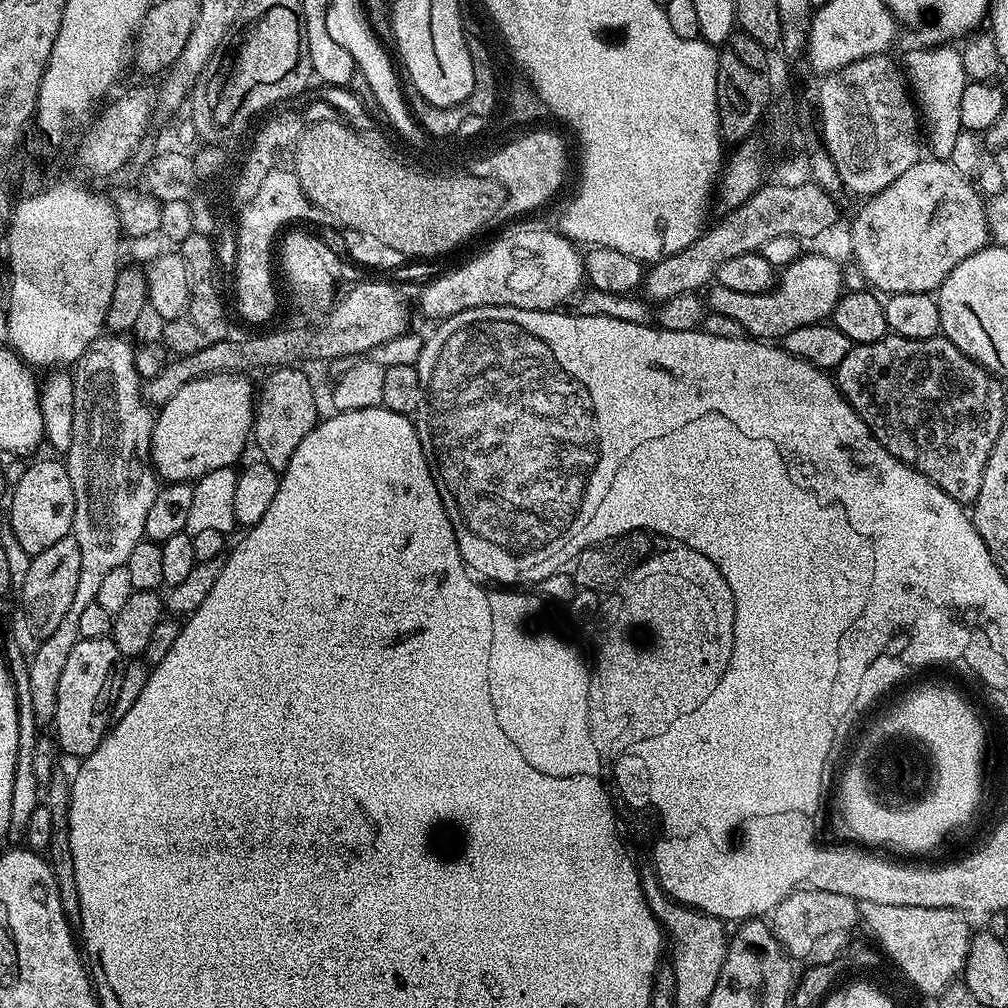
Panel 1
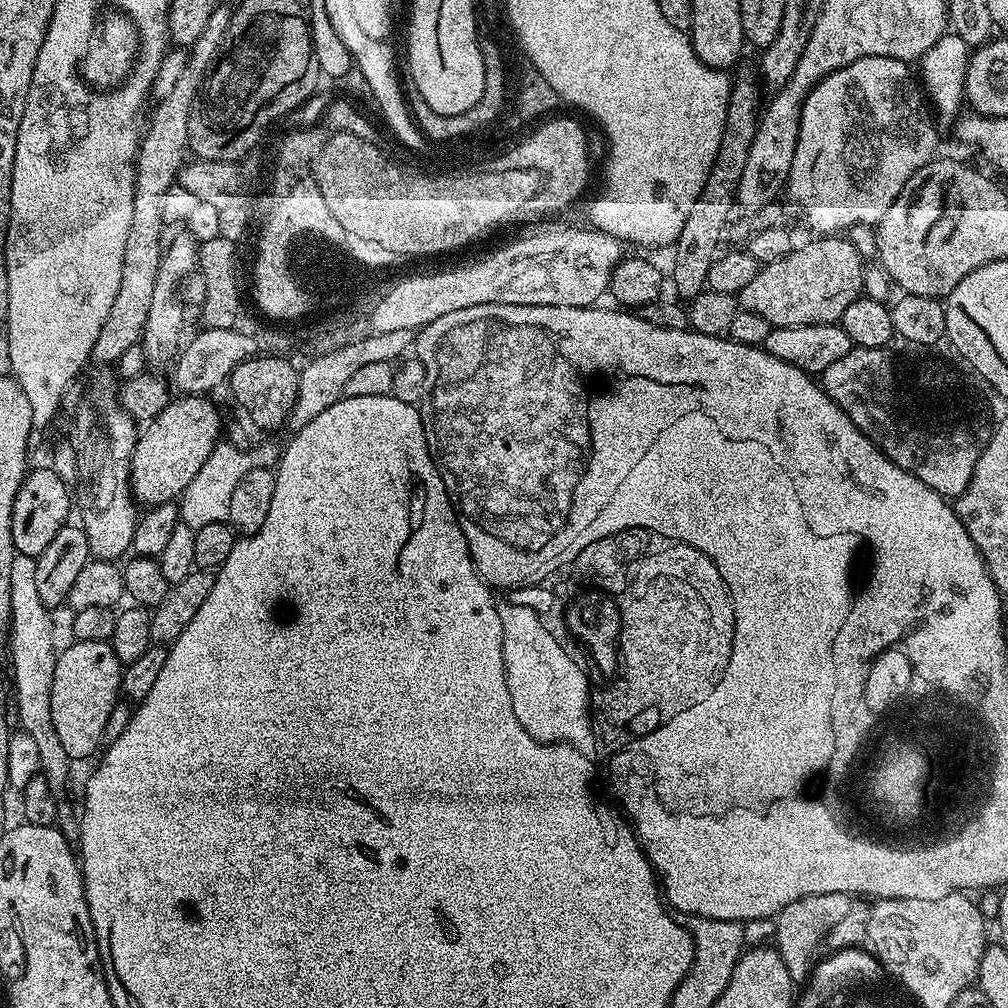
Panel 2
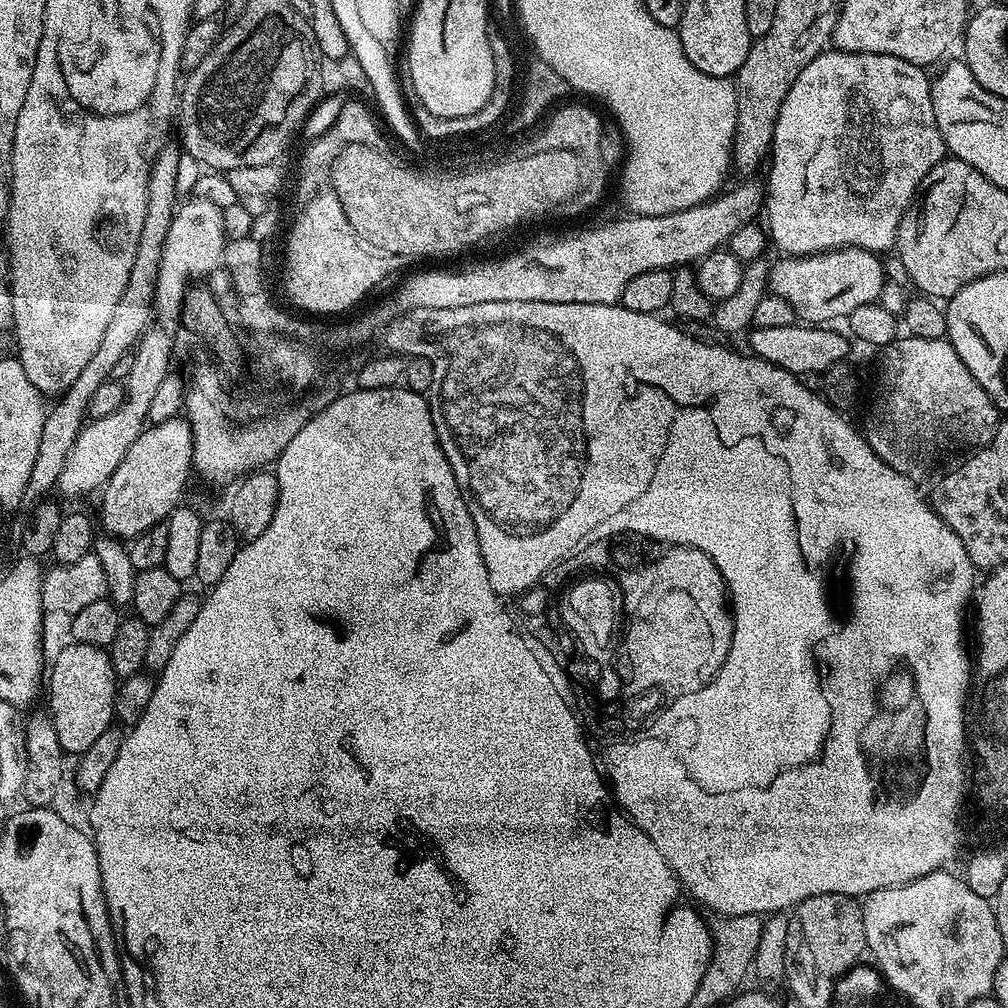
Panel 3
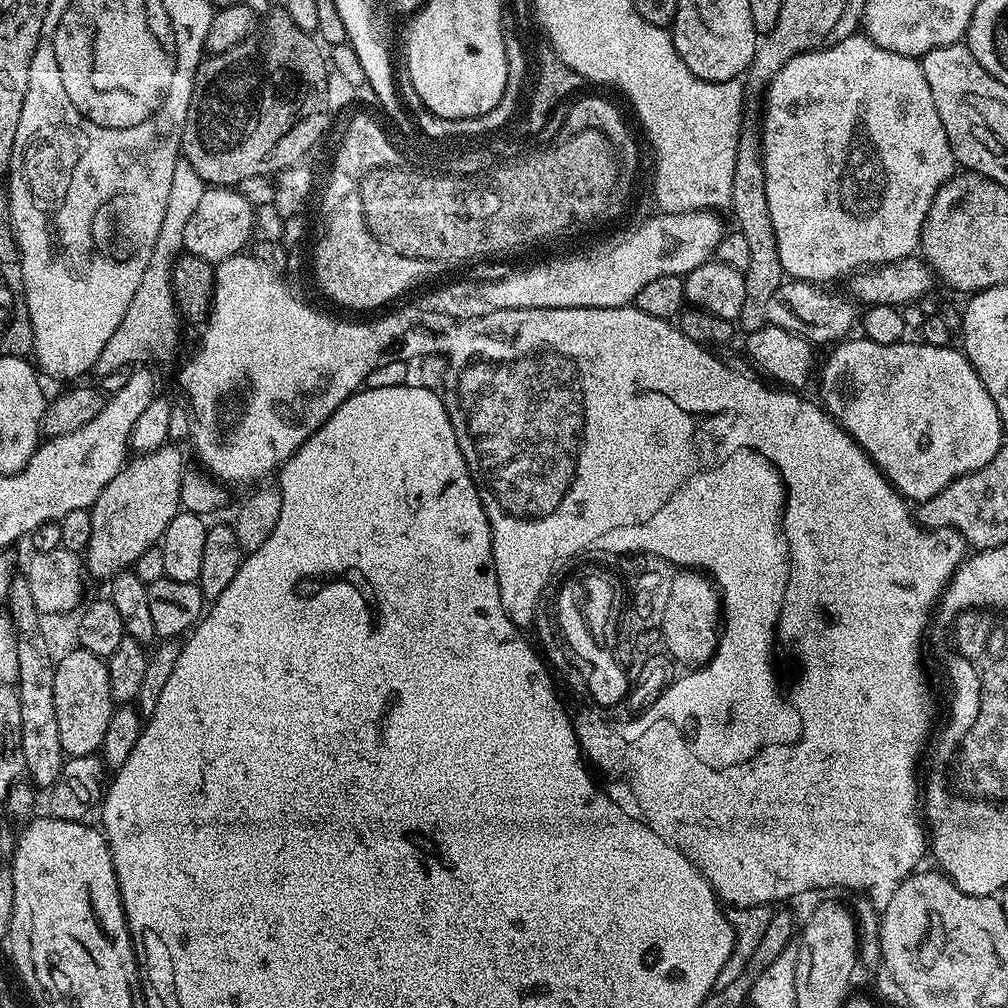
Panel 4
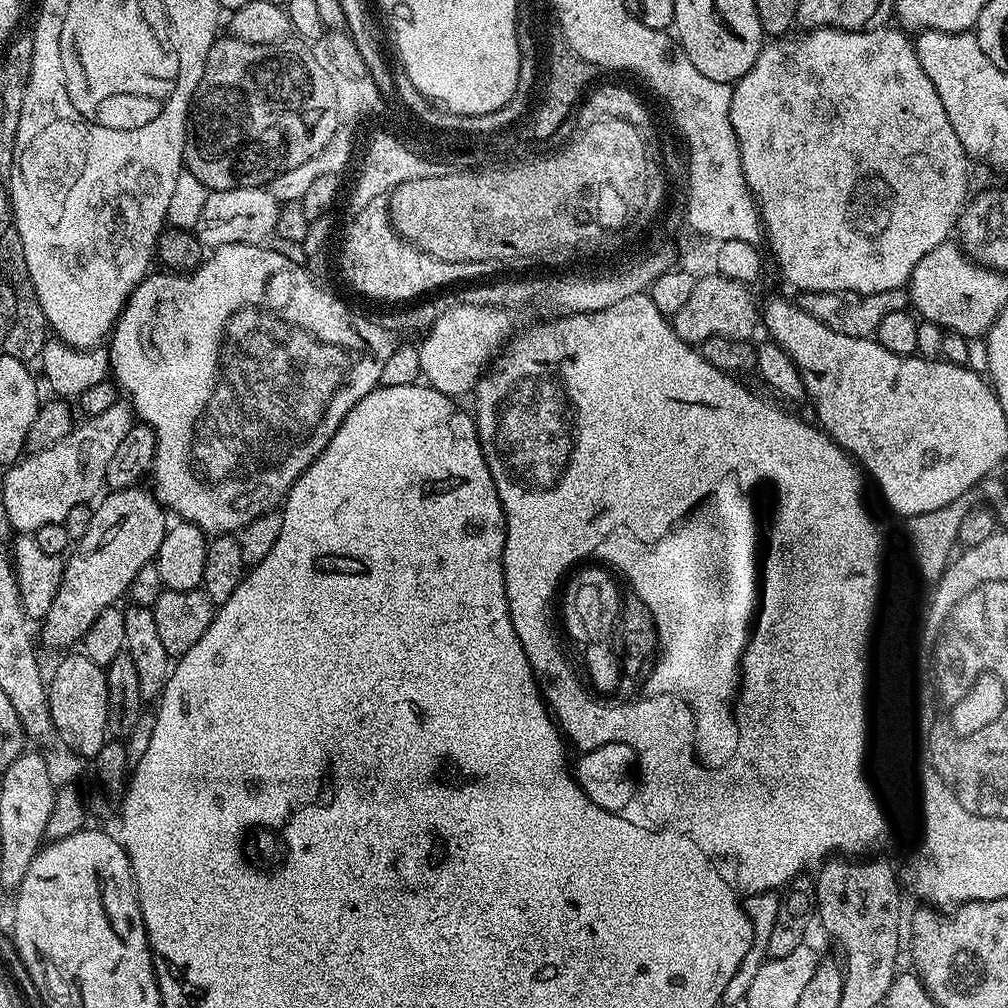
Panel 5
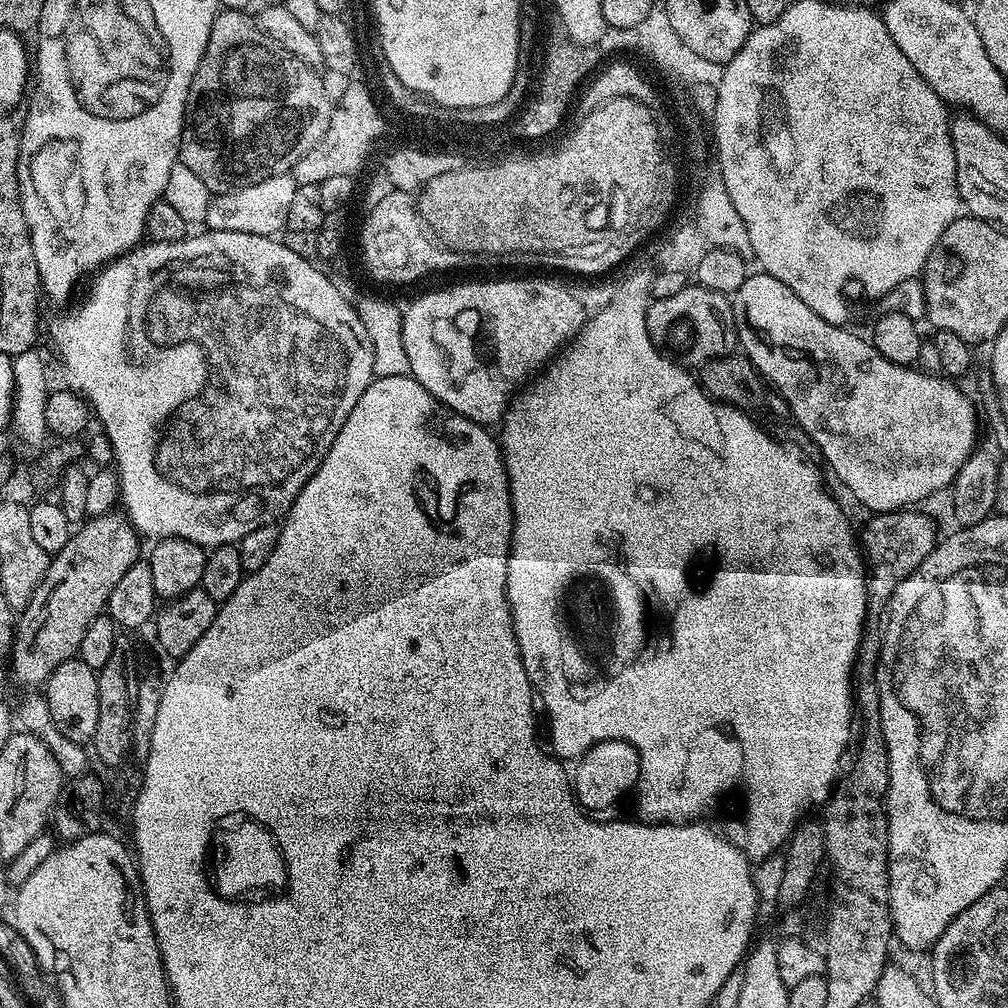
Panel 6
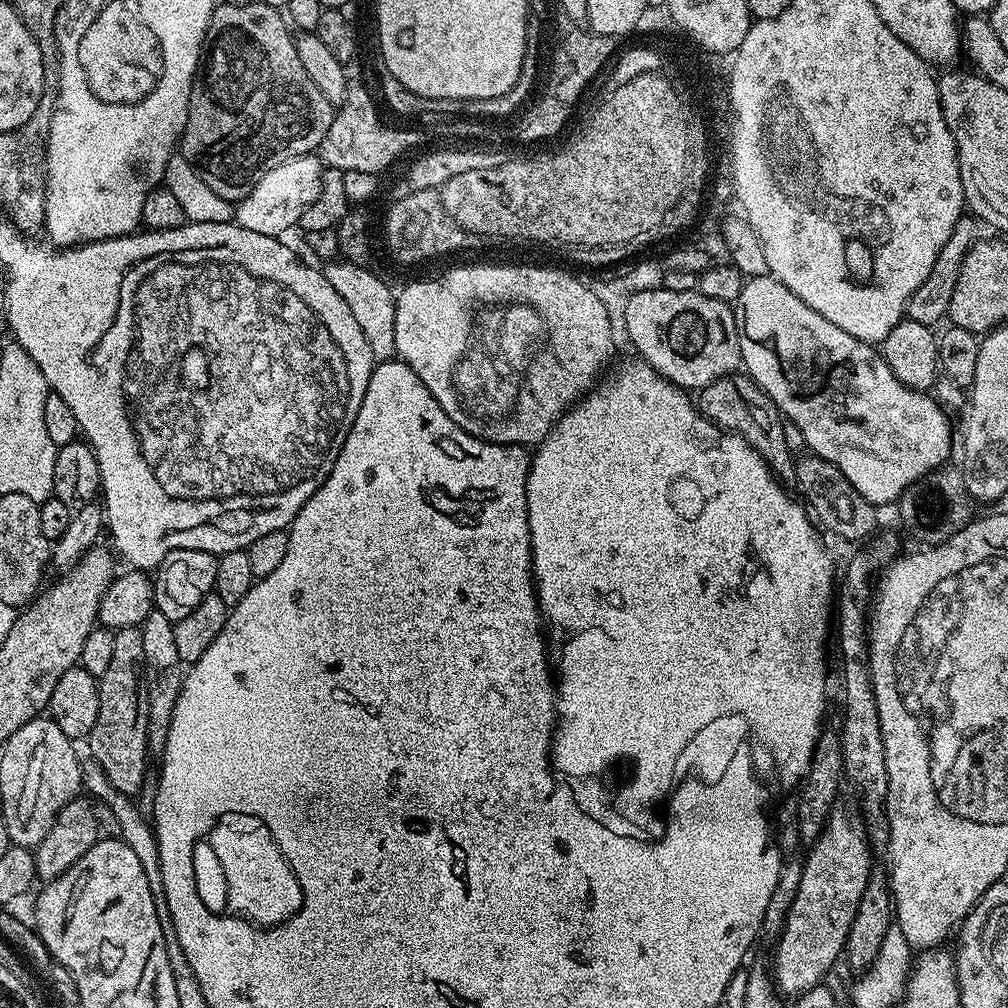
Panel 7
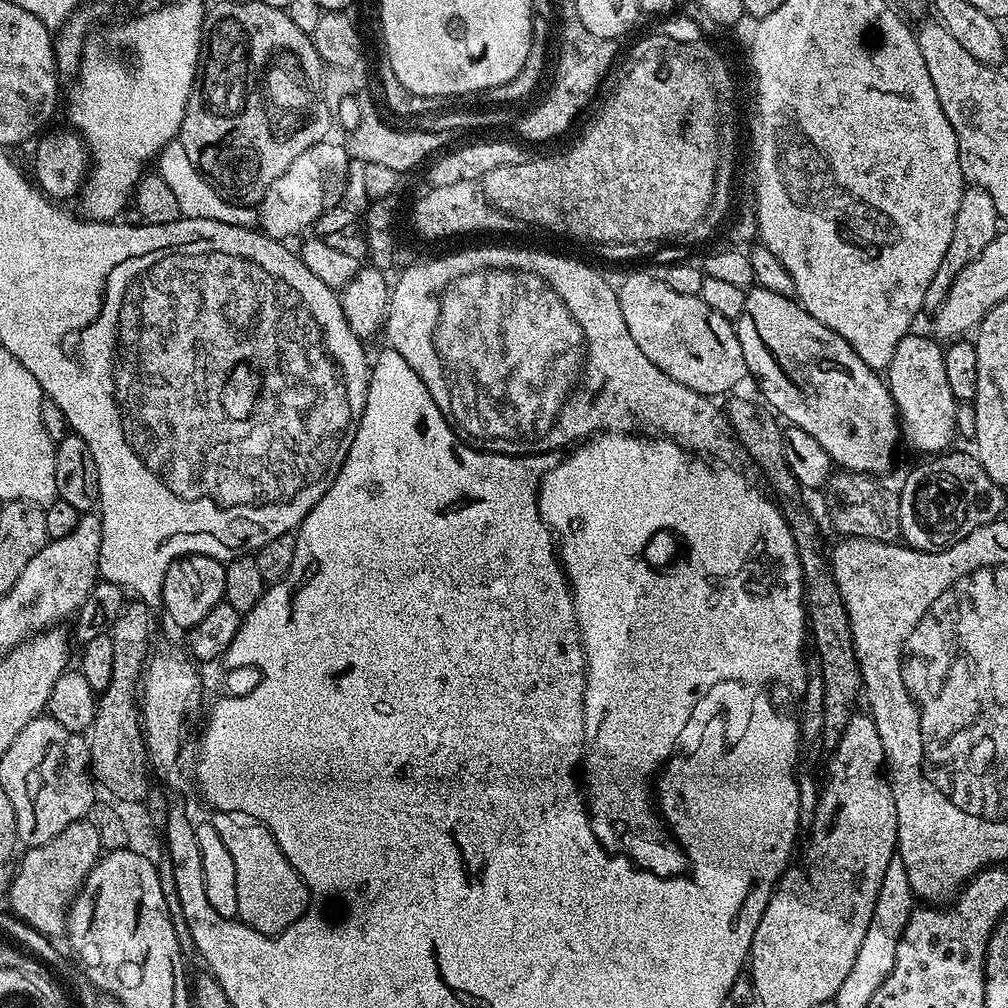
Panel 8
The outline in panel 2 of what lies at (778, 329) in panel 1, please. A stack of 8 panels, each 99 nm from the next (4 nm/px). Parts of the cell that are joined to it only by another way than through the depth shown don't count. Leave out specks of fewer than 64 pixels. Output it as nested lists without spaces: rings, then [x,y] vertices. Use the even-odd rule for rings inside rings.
[[[818,236],[802,246],[793,247],[790,254],[777,262],[761,267],[754,281],[738,294],[738,304],[745,312],[759,314],[772,327],[804,326],[837,323],[847,306],[862,294],[864,260],[849,239],[842,236]]]

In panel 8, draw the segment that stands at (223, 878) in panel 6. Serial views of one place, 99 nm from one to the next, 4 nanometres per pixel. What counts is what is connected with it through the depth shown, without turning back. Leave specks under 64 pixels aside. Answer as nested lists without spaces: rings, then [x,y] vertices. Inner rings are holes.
[[[215,811],[210,821],[236,868],[237,919],[267,936],[284,932],[308,909],[311,896],[304,880],[278,846],[271,829],[252,822],[245,812]]]

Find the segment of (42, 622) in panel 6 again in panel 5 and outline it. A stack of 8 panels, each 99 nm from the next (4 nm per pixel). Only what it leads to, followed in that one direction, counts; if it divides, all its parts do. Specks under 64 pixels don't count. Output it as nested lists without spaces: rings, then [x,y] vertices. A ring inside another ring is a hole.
[[[140,487],[109,491],[109,496],[94,508],[86,534],[82,534],[67,557],[64,575],[60,577],[60,589],[46,617],[48,629],[44,636],[50,643],[72,644],[75,640],[77,643],[100,611],[115,605],[116,599],[131,589],[138,570],[155,561],[166,531],[166,512],[153,495],[151,497],[146,489]]]

